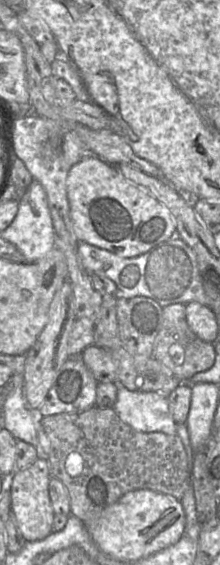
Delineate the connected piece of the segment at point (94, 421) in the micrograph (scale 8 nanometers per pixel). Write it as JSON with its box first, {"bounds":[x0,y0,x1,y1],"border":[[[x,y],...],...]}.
{"bounds":[38,407,190,521],"border":[[[92,407],[78,413],[57,414],[51,416],[38,416],[38,432],[42,429],[49,440],[49,451],[44,452],[45,458],[49,464],[50,475],[52,478],[60,480],[70,490],[70,494],[75,500],[76,518],[83,521],[93,521],[104,509],[116,503],[124,494],[134,490],[150,490],[172,496],[181,500],[190,486],[190,474],[188,472],[187,453],[181,439],[177,435],[166,435],[162,432],[142,433],[134,430],[128,424],[123,422],[113,408],[110,407]]]}

